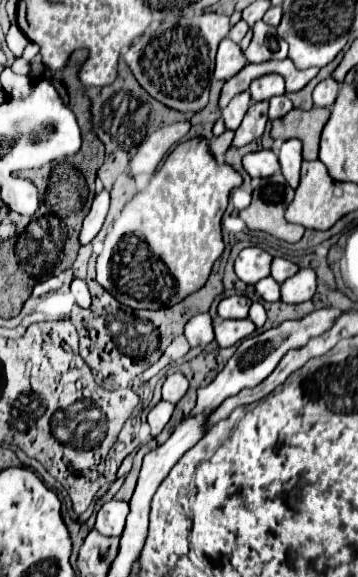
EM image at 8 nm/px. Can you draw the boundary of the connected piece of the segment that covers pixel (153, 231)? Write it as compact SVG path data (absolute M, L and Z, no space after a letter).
M192 138L178 144L164 164L154 172L152 180L140 190L116 218L116 224L104 240L104 250L96 260L96 280L120 304L134 310L160 310L180 304L186 296L198 292L210 278L214 262L224 252L220 230L222 214L234 186L242 184L242 176L228 164L218 166L204 138Z

